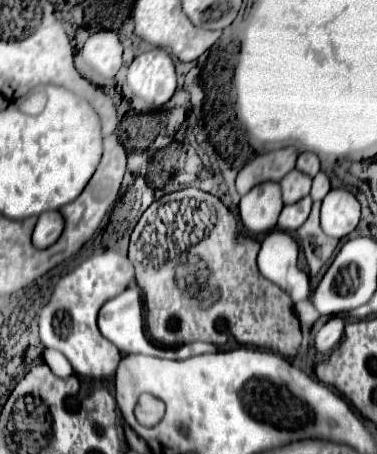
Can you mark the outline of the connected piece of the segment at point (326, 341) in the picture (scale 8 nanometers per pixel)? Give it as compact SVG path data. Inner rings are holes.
M339 316L331 318L331 320L317 332L317 336L315 336L315 348L317 348L319 352L331 350L331 348L341 340L343 328L345 328L345 320L343 320L343 318L339 318Z

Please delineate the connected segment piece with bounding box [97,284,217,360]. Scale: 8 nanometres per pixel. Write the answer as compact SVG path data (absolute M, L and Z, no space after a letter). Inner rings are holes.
M131 284L125 292L121 292L119 296L111 298L109 302L103 304L103 308L99 310L97 325L101 334L113 342L121 354L149 354L149 356L157 356L157 358L167 358L167 360L185 360L189 356L197 356L203 352L215 352L217 346L213 344L203 344L203 342L193 342L193 344L185 344L179 346L177 350L167 350L167 348L159 348L155 346L147 336L145 336L145 324L143 324L143 302L141 302L141 290L137 284Z

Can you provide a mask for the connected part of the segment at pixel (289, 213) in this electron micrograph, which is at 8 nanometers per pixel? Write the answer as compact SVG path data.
M305 196L301 202L295 202L295 204L289 204L281 210L281 216L279 216L279 222L277 222L277 228L279 230L285 230L285 232L295 232L309 216L311 212L311 198Z

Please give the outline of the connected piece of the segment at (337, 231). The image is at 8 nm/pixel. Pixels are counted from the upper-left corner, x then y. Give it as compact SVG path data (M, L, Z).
M331 190L321 206L321 228L331 238L345 238L357 228L359 212L361 206L349 190Z

